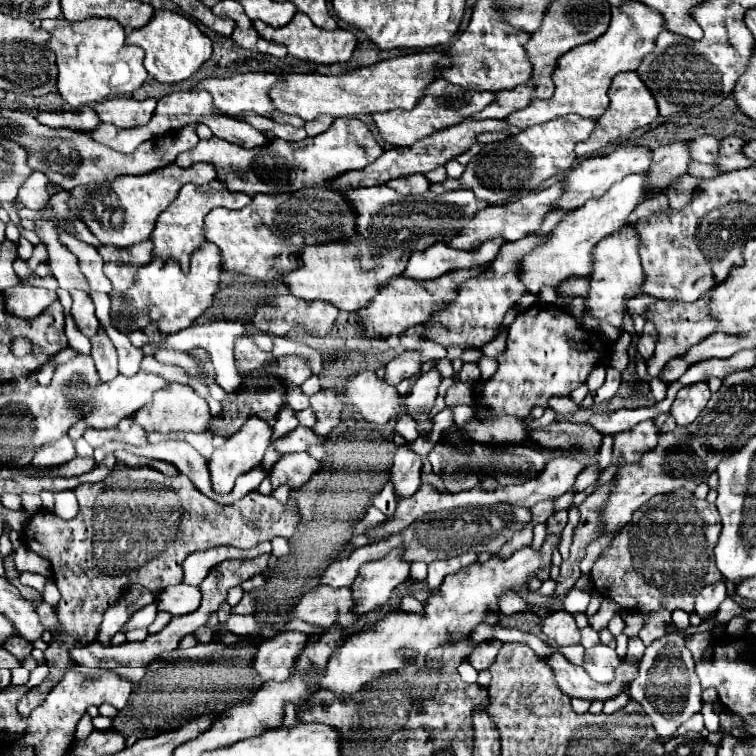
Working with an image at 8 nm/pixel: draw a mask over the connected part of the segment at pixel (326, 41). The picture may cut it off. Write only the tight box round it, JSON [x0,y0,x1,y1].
[254,12,356,64]

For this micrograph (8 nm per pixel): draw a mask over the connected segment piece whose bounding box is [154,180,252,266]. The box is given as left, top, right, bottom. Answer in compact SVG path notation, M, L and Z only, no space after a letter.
M212 180L206 186L192 186L186 184L178 198L172 202L172 206L168 206L168 210L164 210L156 222L154 228L154 256L162 258L162 260L176 260L180 262L180 266L188 264L190 256L206 242L204 238L204 218L206 214L216 208L216 206L226 206L226 208L244 208L252 198L248 194L240 194L240 192L230 192L224 182L220 180Z

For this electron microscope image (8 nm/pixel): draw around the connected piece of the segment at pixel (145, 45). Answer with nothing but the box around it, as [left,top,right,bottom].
[126,10,212,84]

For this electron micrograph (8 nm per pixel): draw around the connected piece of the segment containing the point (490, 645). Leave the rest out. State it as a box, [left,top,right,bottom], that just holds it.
[468,640,498,670]

